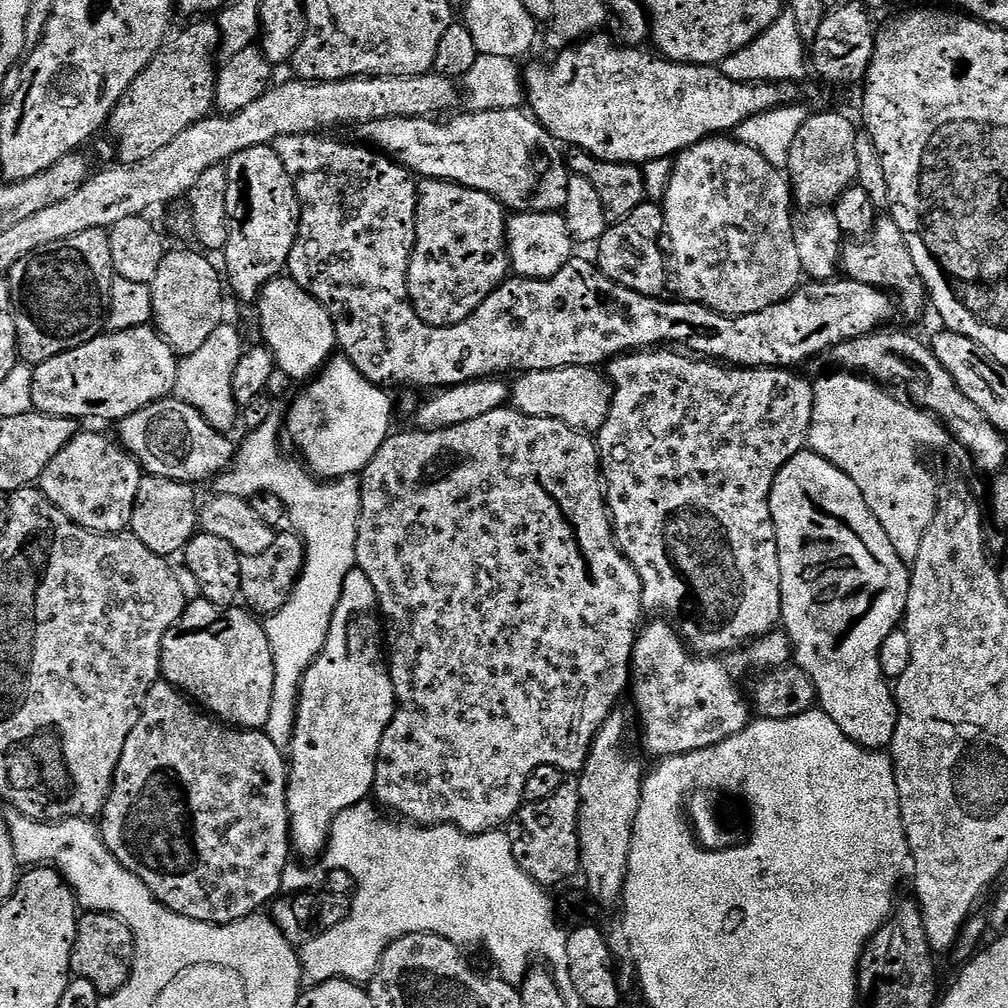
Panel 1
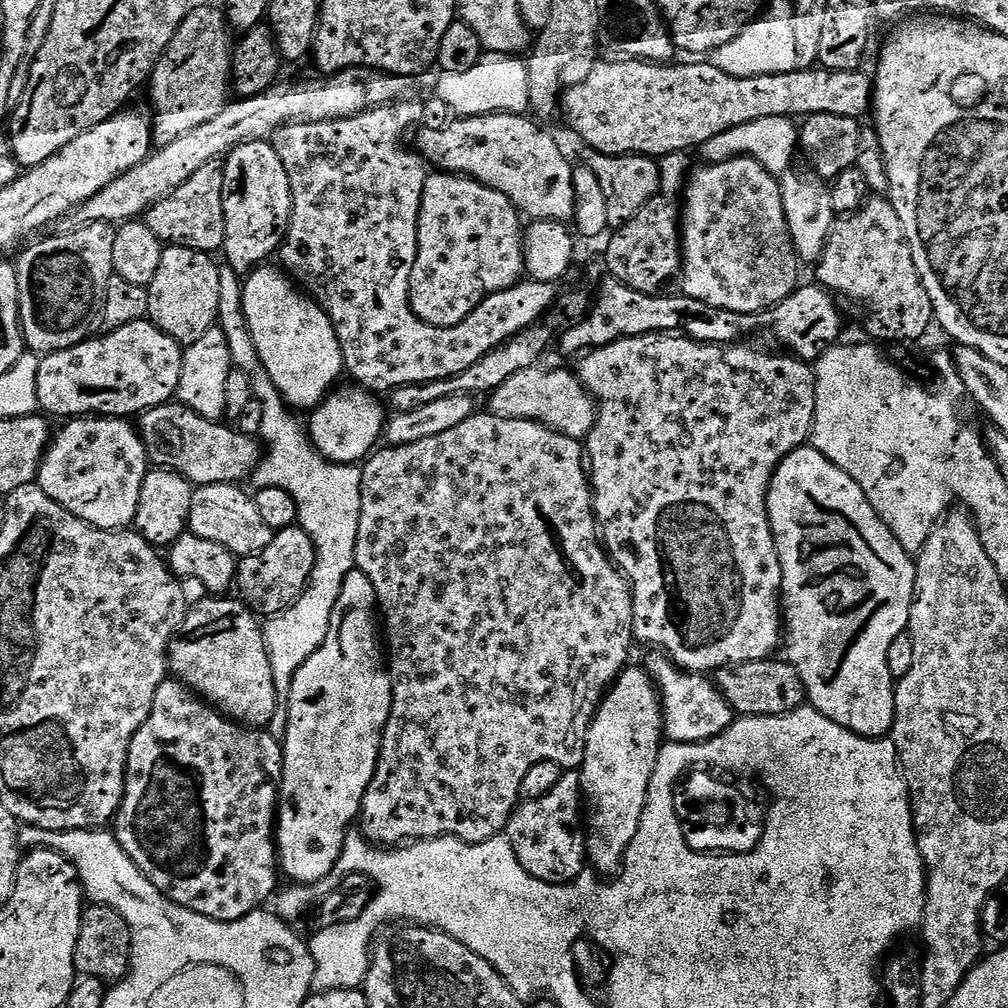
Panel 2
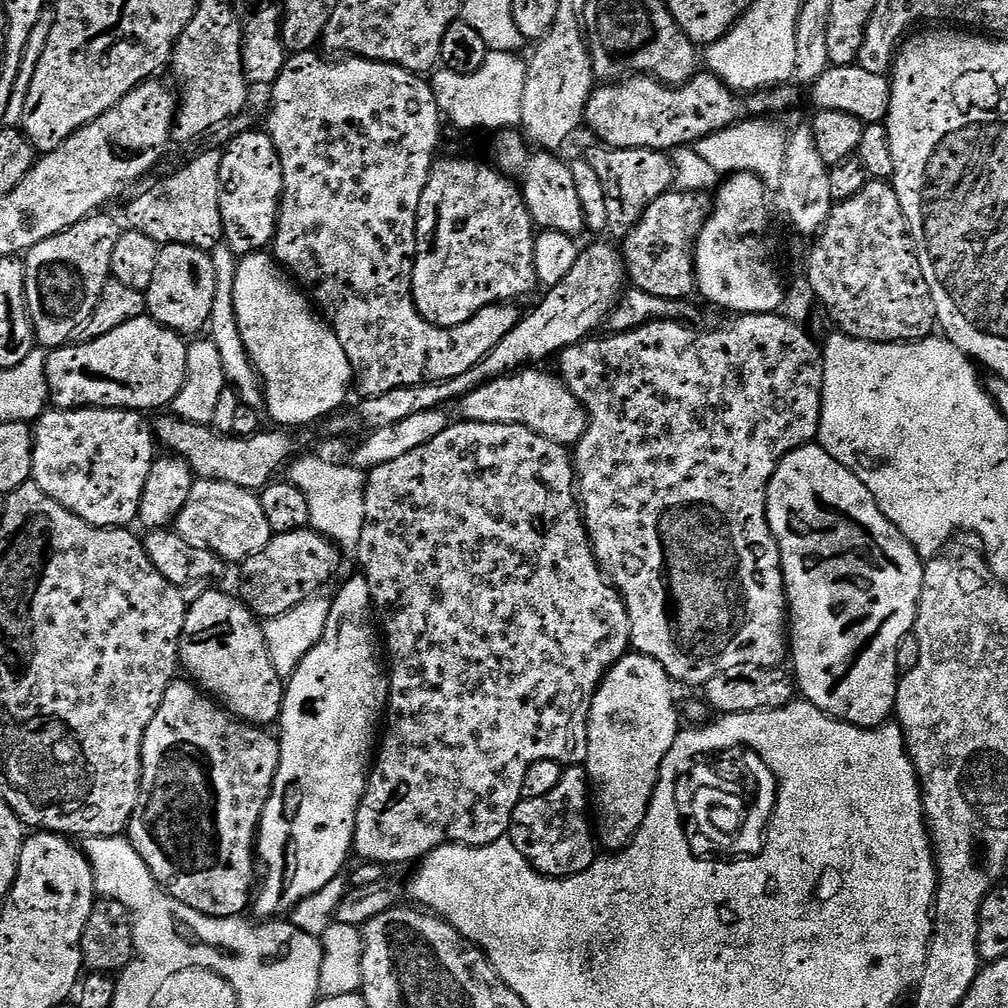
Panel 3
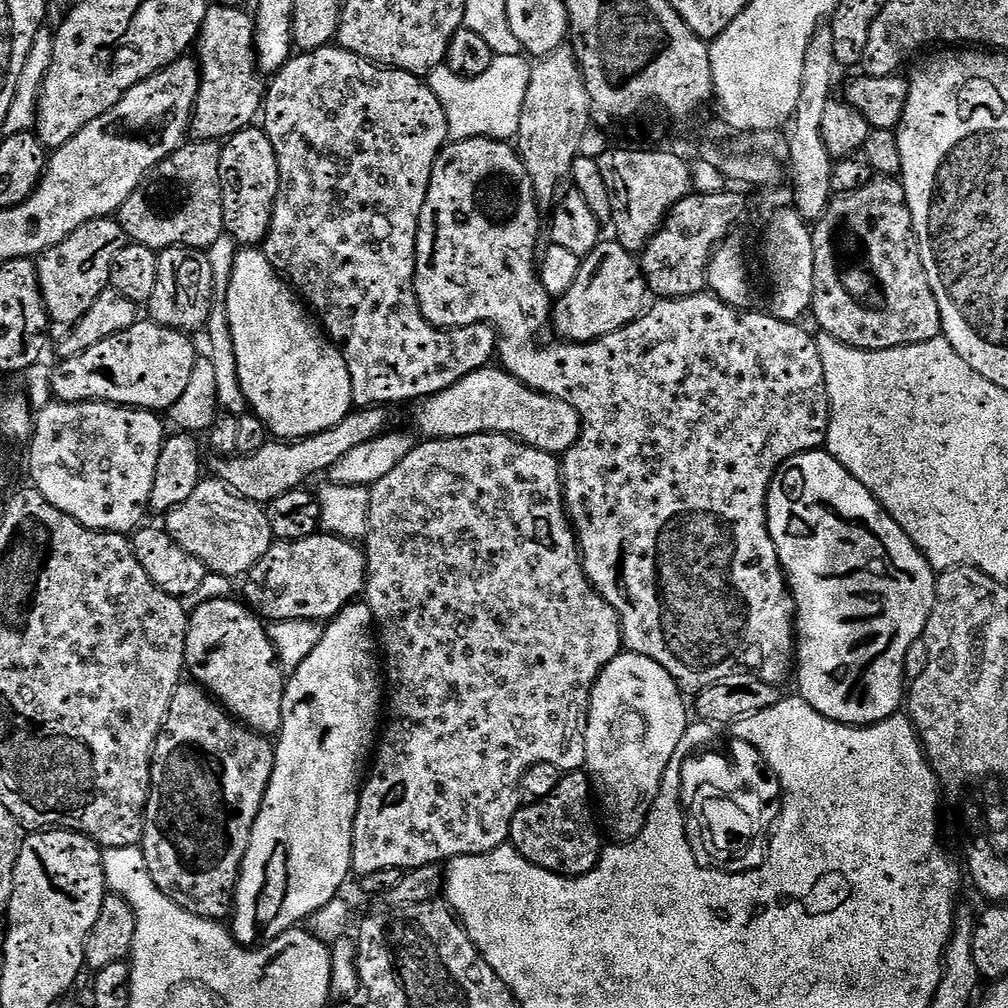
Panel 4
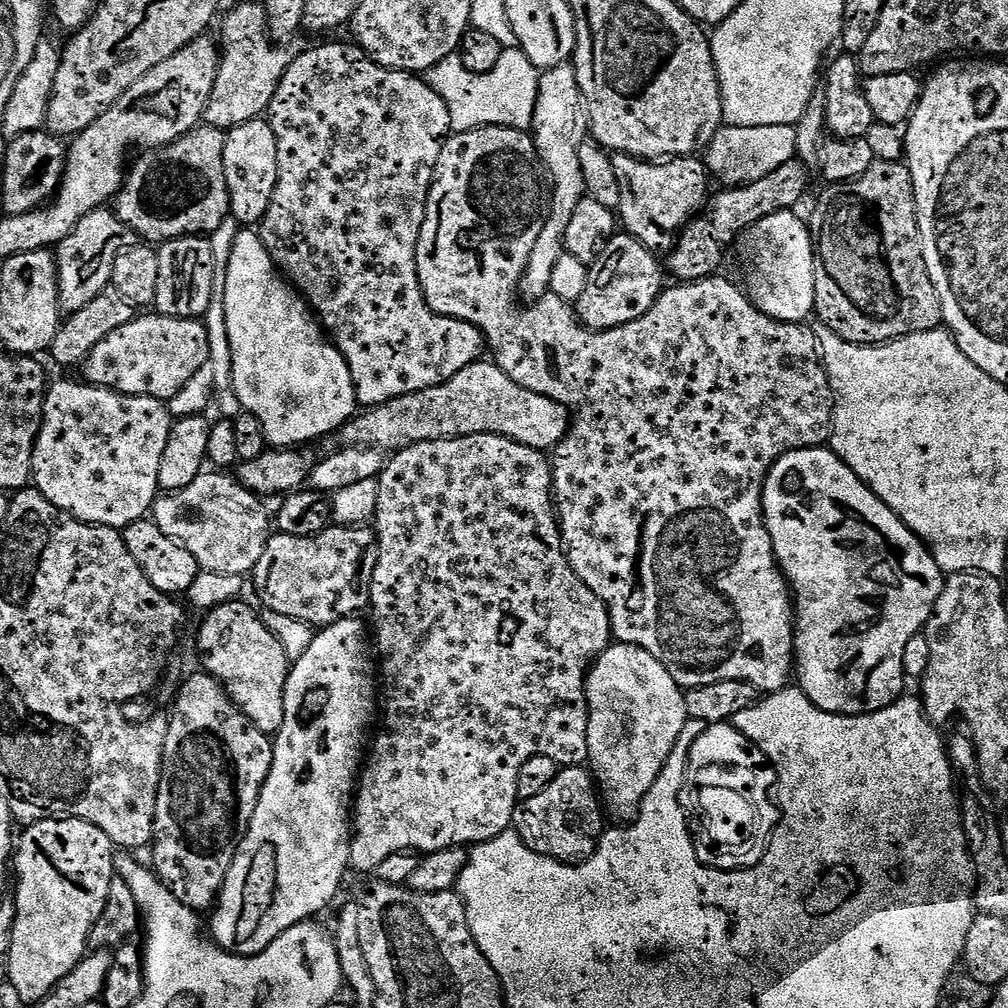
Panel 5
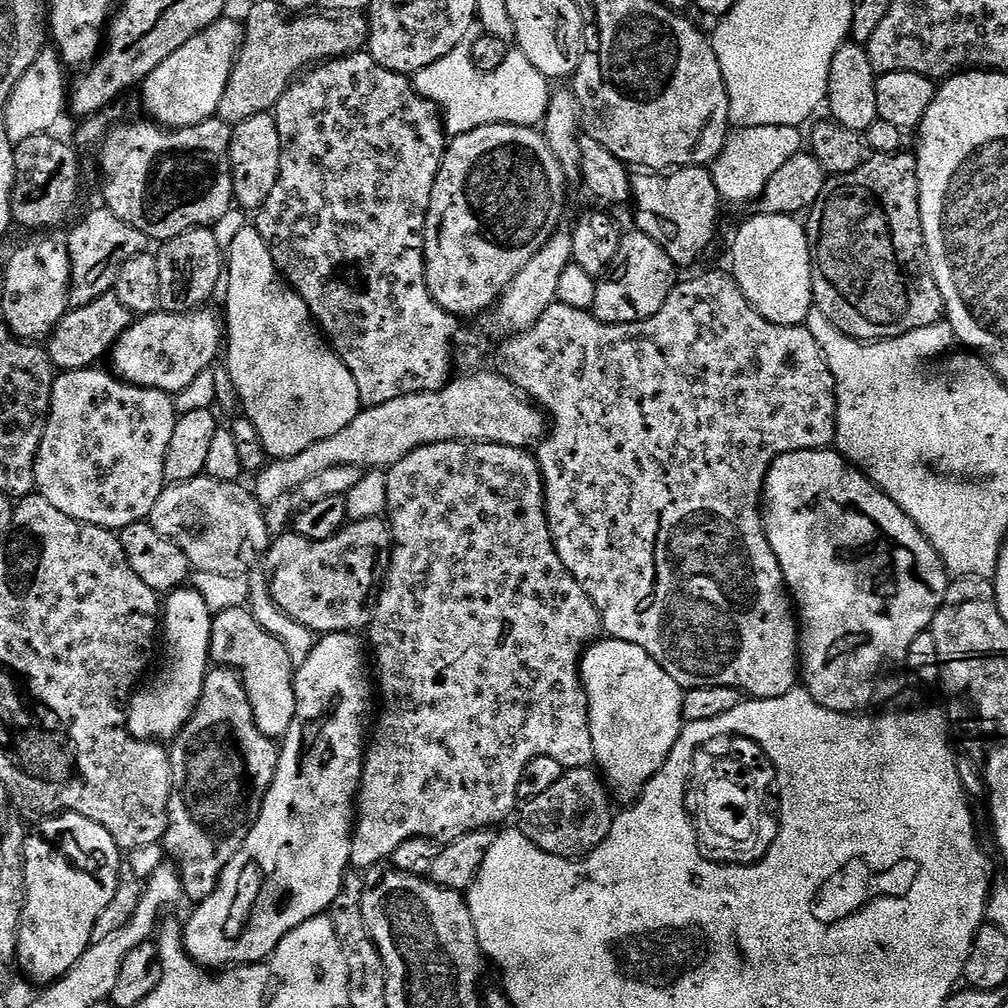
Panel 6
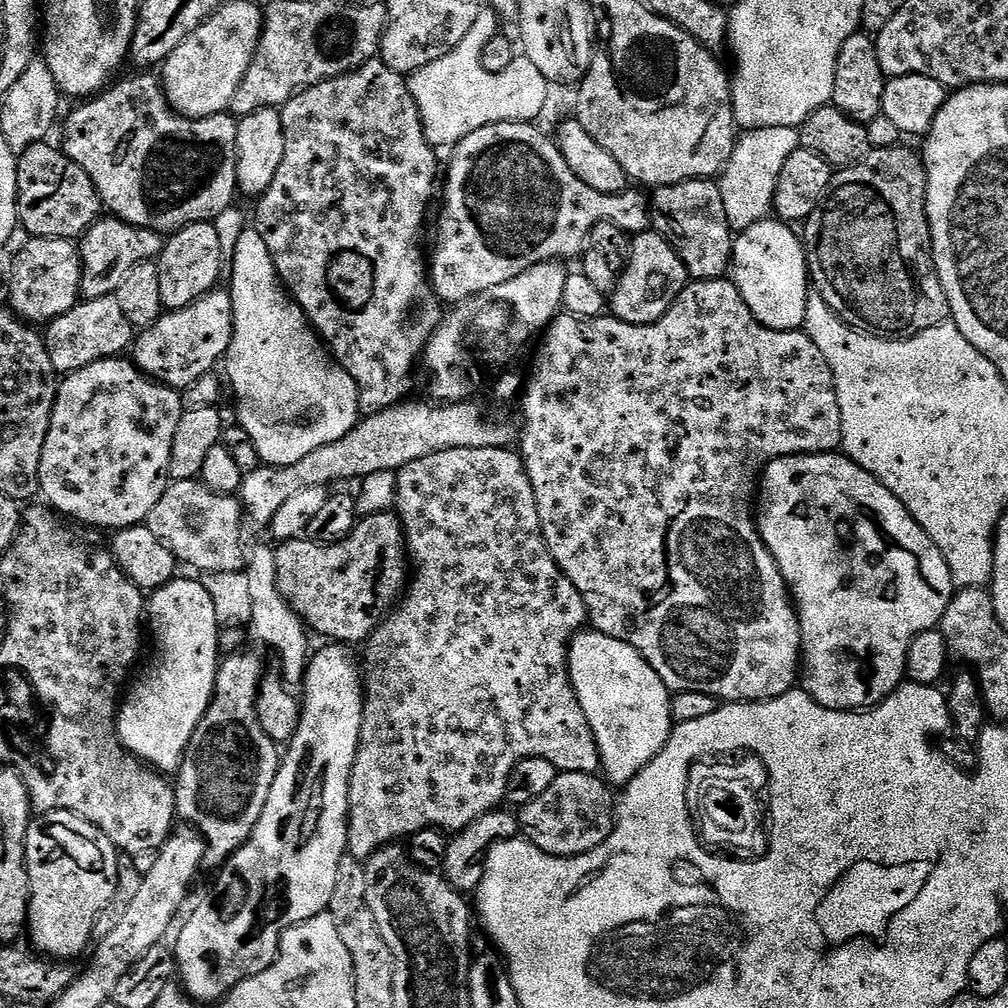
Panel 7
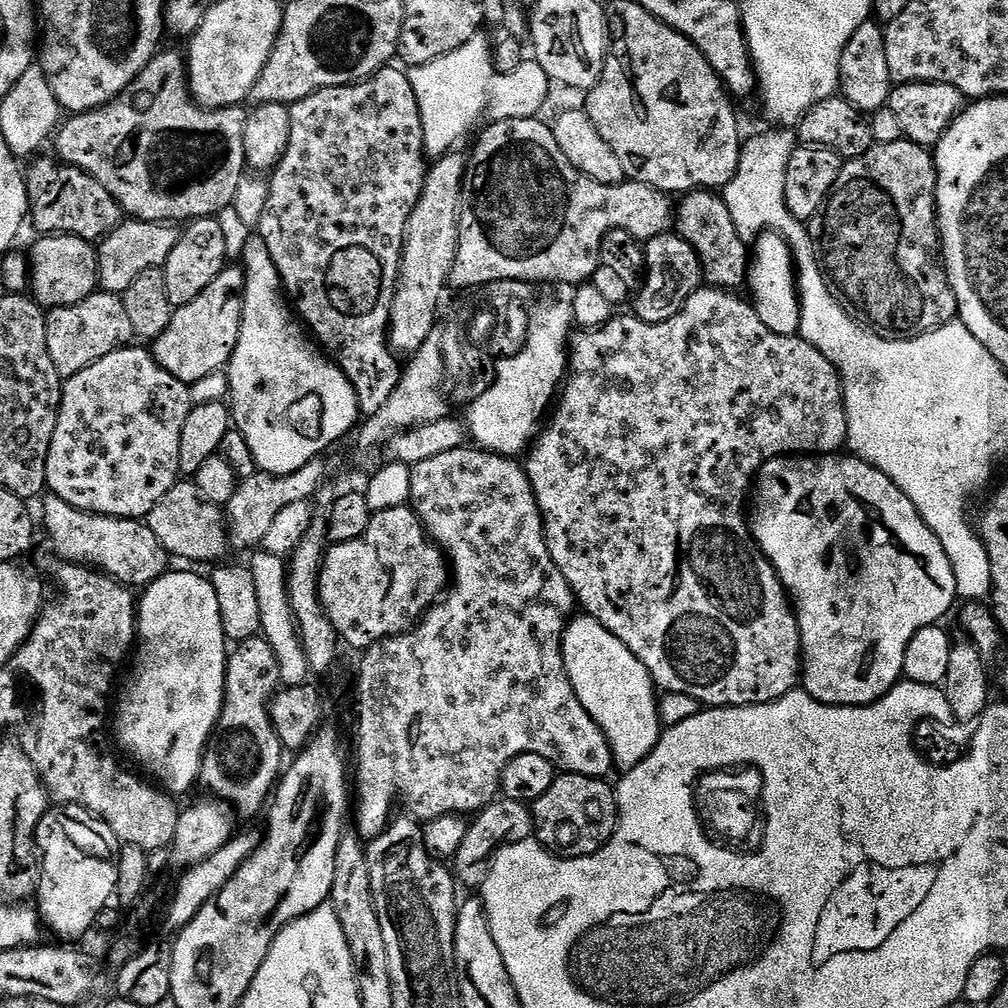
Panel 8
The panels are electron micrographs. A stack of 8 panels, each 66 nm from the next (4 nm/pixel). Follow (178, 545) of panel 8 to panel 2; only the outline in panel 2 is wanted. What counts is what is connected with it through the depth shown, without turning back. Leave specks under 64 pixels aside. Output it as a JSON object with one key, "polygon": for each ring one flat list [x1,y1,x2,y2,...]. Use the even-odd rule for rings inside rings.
{"polygon":[[201,484,193,491,190,502,190,531,206,542,224,546,238,558,253,556,270,546,273,531,258,514,258,506,251,495,235,484]]}

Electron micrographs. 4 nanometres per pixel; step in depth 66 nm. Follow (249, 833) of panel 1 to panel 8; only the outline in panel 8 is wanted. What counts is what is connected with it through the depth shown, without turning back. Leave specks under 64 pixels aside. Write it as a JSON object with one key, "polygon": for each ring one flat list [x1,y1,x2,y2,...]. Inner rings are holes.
{"polygon":[[262,635,241,640,238,646,229,651,228,665,224,675,224,705,216,723,216,730,208,742,204,761,200,763,199,783,205,784,212,791,209,793,215,799,223,800,231,805,237,817,256,816,260,811,261,815,282,776,282,767,280,768,282,749,278,734,272,725,270,711,272,697,276,695,281,684,278,658,270,642]]}

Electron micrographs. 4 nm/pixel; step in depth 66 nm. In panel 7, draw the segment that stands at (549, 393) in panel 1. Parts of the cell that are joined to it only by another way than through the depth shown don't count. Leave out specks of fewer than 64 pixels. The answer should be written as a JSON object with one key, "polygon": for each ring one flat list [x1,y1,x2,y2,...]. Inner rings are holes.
{"polygon":[[401,402,384,412,364,416,356,427,338,442,306,454,302,462,294,466,270,468,261,466,245,475,238,493,247,519,256,524,271,525,274,514,291,496,310,486,332,486,335,480,363,478,379,472,396,472,418,458,438,454,451,448,506,448,518,440,518,428,512,424,495,424,484,417,484,412,476,402,408,404]]}

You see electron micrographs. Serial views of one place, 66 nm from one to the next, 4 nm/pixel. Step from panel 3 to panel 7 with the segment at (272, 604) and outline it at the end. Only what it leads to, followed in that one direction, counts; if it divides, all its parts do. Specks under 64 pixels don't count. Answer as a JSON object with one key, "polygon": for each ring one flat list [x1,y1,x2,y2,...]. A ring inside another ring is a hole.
{"polygon":[[395,511,379,512,356,521,356,529,337,544,318,544,315,540,285,540,275,549,277,582,282,598,311,631,325,636,325,641,345,646,367,641,390,609,401,599,410,580,410,557,404,542,404,528]]}

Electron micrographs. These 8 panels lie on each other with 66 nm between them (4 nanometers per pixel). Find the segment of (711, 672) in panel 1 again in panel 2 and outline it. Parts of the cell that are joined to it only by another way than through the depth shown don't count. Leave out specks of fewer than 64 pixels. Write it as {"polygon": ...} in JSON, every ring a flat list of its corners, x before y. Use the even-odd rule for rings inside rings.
{"polygon":[[663,654,652,655,656,656,650,657,646,662,643,661,642,667,660,694,667,739,674,744,699,746,705,740,725,735,732,725,734,713,715,683,707,675,684,671]]}

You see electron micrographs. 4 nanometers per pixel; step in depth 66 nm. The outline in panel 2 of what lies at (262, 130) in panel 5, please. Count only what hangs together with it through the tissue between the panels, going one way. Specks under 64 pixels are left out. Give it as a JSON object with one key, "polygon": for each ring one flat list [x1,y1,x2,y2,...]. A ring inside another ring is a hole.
{"polygon":[[267,140,243,144,224,160,222,206,226,218,226,238,222,249,227,267,247,274,263,265,267,256,275,257,288,233,292,217,292,191,286,166]]}

